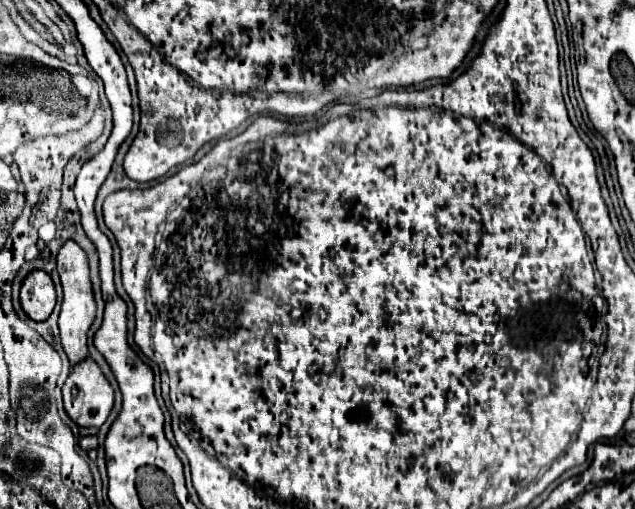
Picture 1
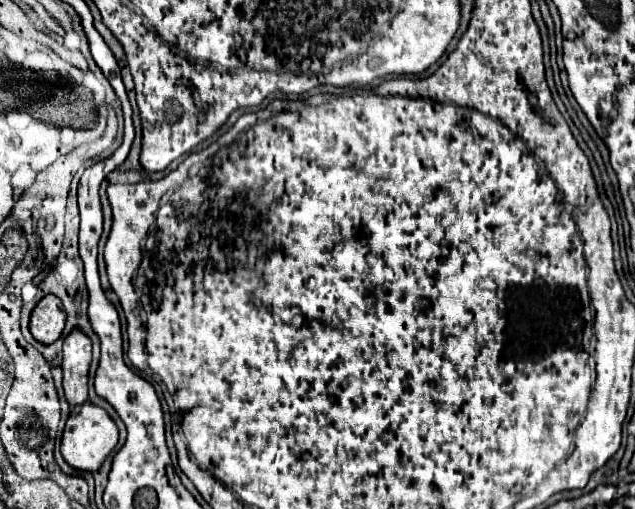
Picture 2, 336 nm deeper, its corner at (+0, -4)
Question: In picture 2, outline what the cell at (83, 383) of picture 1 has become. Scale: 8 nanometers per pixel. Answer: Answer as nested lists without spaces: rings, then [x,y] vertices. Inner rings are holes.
[[[91,402],[71,408],[61,438],[61,456],[71,468],[81,472],[97,472],[115,446],[117,446],[117,426],[103,408],[93,406]]]

